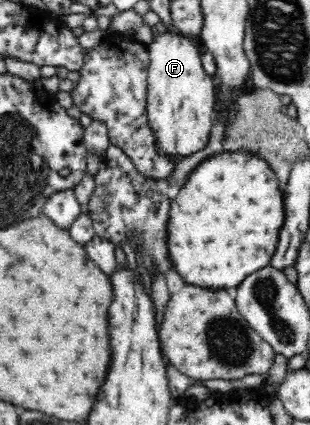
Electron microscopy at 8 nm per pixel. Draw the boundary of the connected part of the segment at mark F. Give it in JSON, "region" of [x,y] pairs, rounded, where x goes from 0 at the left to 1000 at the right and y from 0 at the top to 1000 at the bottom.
{"region":[[[523,71],[497,82],[477,111],[474,271],[477,296],[503,329],[503,358],[552,379],[594,379],[671,346],[684,313],[684,280],[697,268],[694,193],[648,155],[639,94],[581,82],[558,71]]]}

